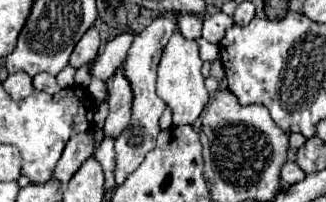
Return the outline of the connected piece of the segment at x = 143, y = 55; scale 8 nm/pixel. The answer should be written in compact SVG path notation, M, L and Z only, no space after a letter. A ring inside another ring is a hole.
M156 17L142 33L134 37L132 47L128 49L128 55L124 61L124 75L130 81L134 101L132 101L130 125L116 139L116 183L118 185L128 177L128 173L132 173L144 161L146 153L156 145L156 137L160 133L158 119L166 109L166 103L156 95L156 67L160 63L162 49L166 47L174 31L176 31L176 21L172 17Z

